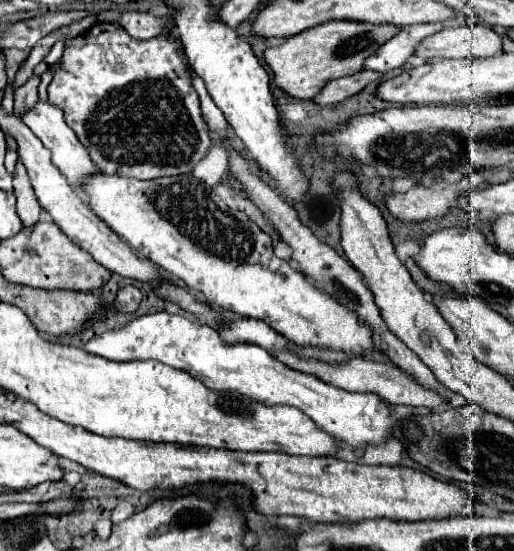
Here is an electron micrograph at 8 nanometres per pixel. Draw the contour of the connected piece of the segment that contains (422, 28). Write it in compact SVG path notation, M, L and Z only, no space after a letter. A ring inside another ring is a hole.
M441 23L401 27L395 37L391 37L371 57L365 59L363 69L385 73L385 71L391 71L391 69L405 65L405 61L409 59L409 53L413 53L413 45L417 45L417 41L421 41L421 39L425 39L441 29L443 29Z

